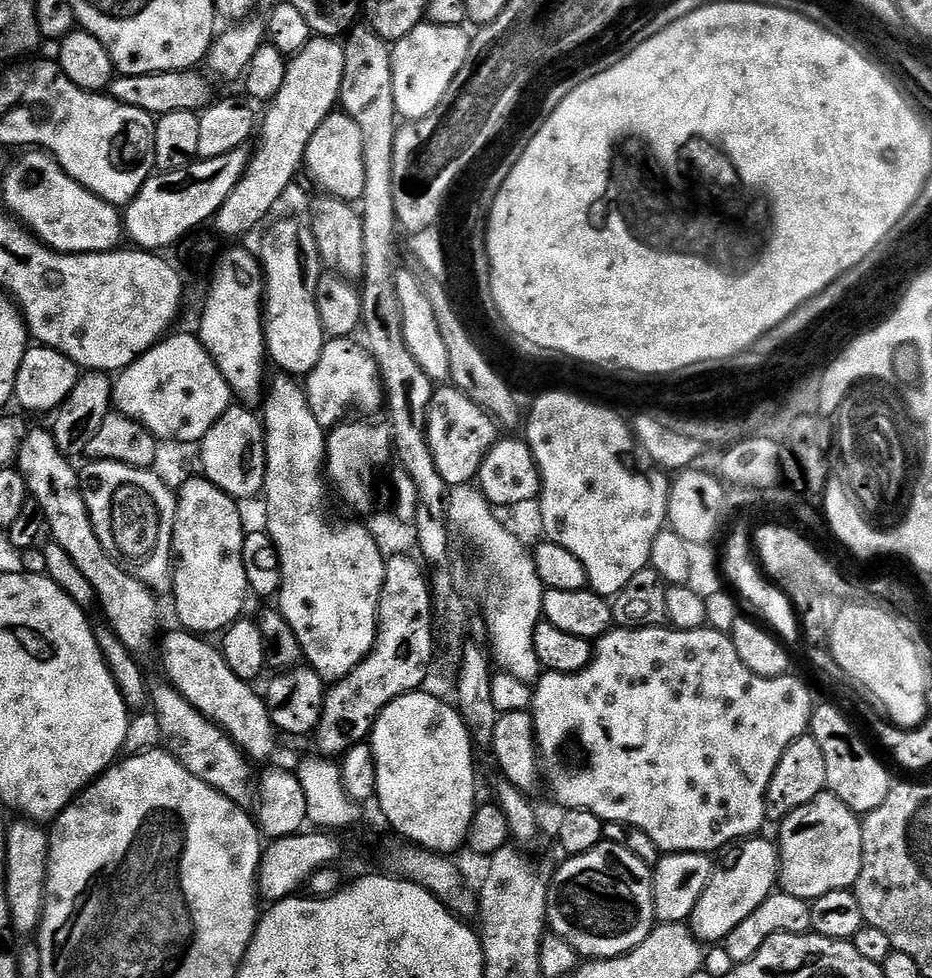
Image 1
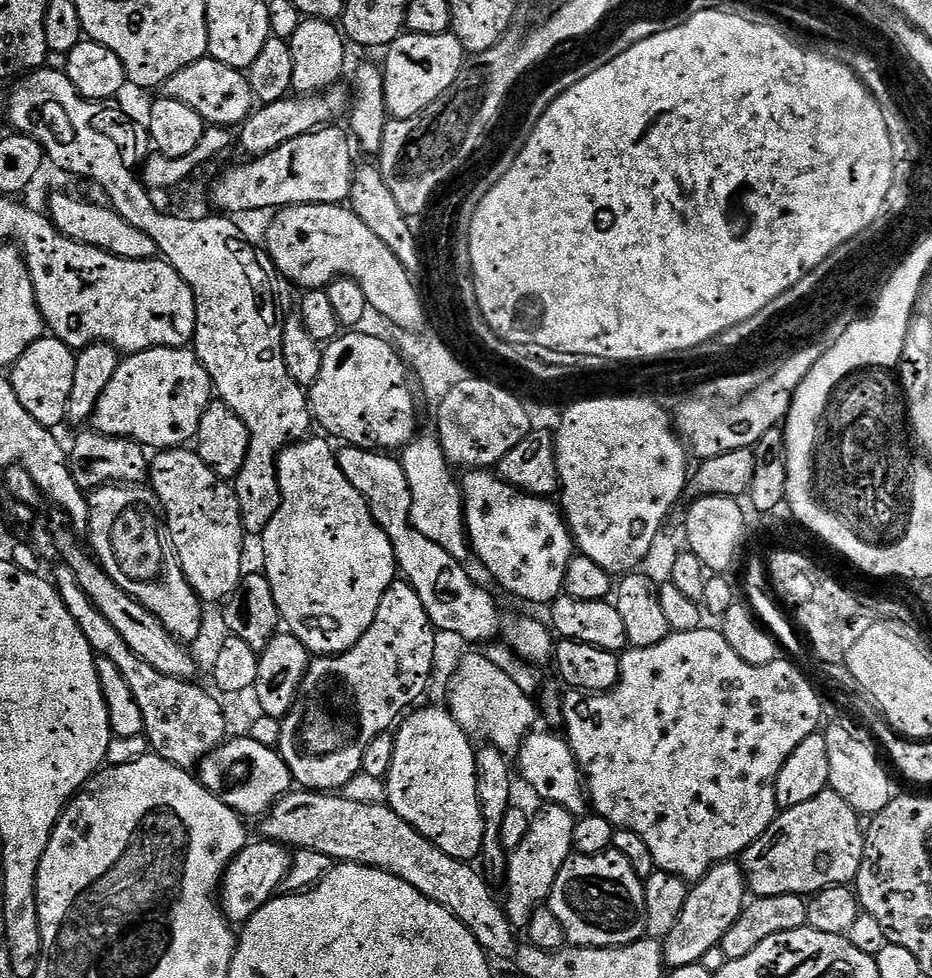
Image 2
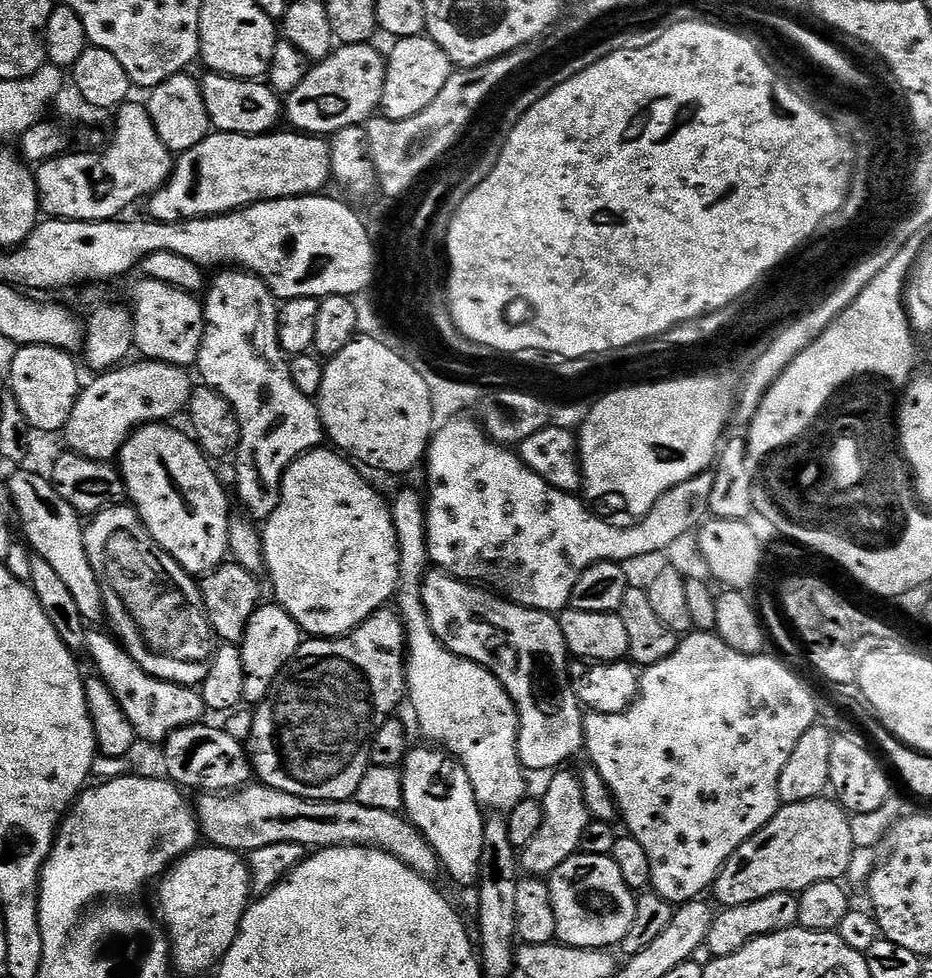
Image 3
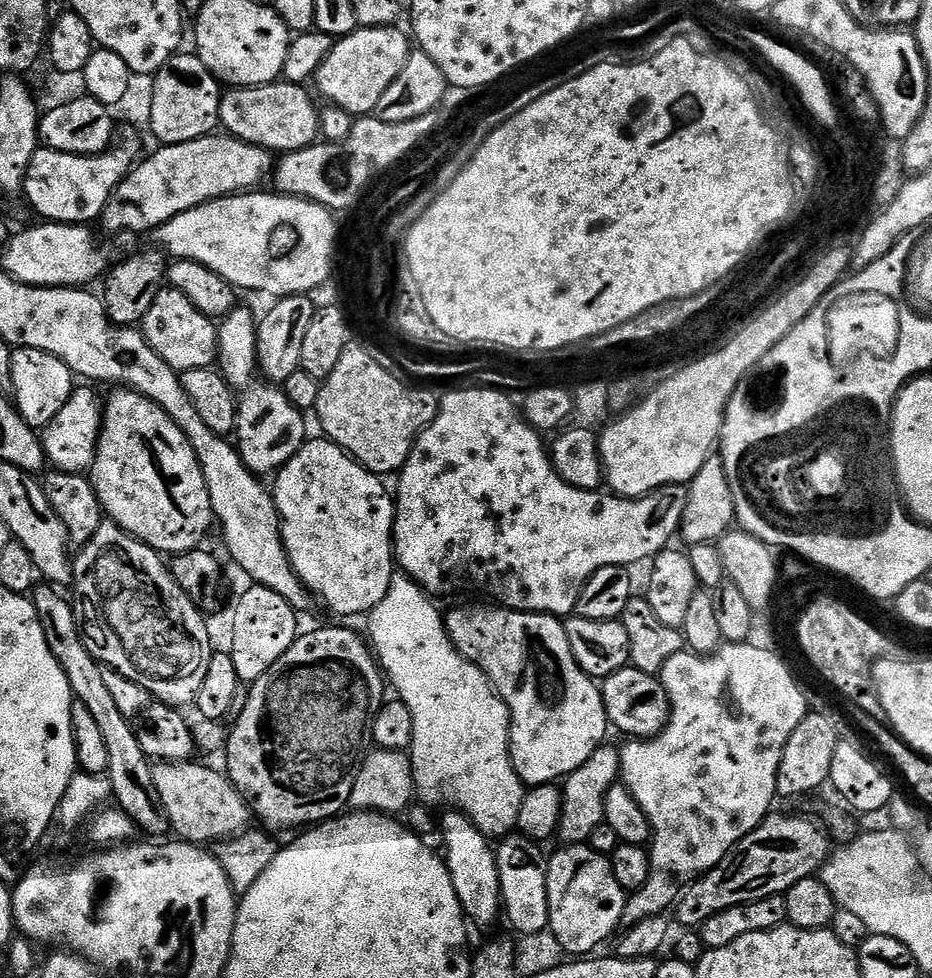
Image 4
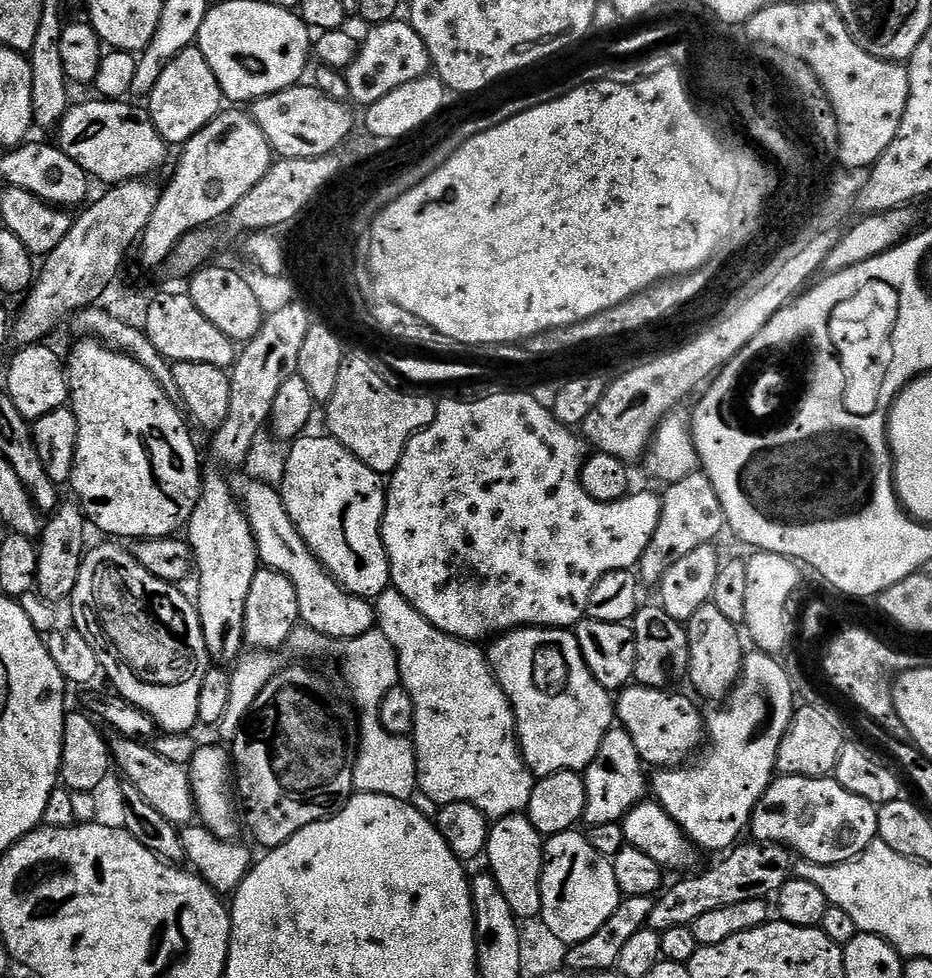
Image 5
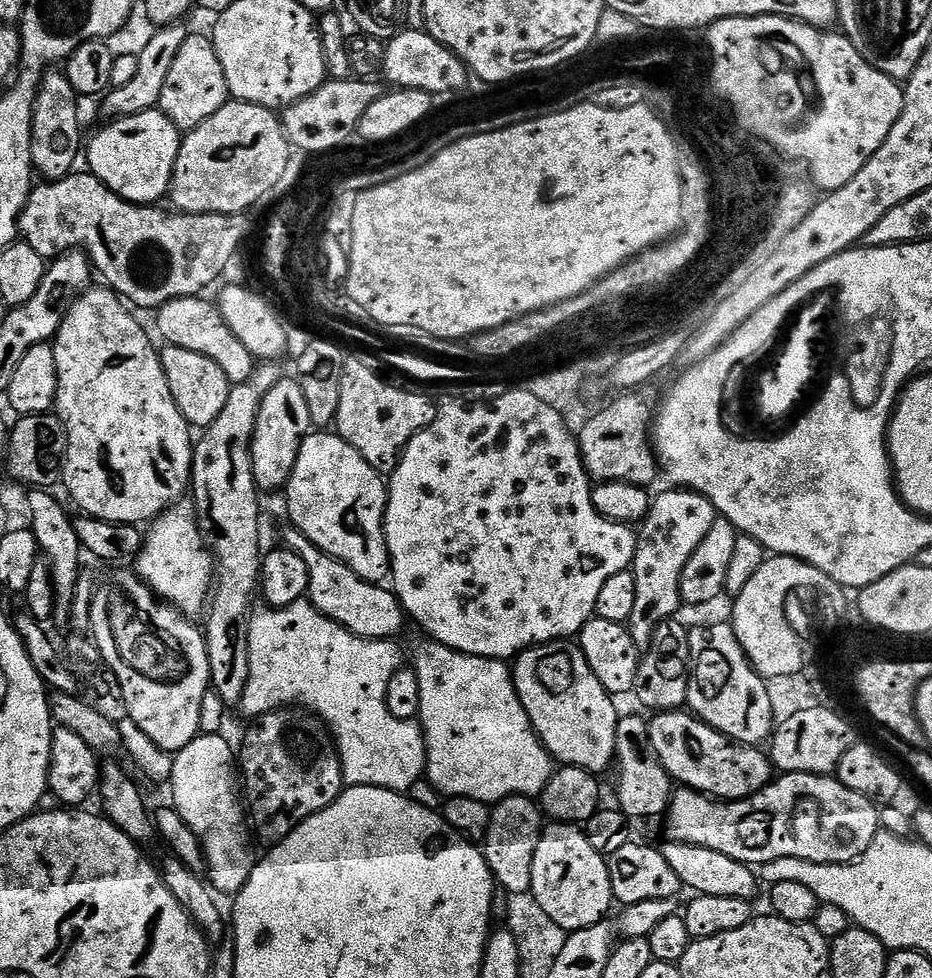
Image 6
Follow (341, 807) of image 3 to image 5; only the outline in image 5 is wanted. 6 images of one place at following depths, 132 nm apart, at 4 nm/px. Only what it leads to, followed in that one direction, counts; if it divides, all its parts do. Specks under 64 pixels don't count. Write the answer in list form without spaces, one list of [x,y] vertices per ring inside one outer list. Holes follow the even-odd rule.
[[[125,736],[113,739],[110,747],[115,767],[122,773],[123,779],[133,784],[146,798],[146,802],[150,802],[150,806],[162,814],[162,818],[177,826],[187,826],[197,819],[196,799],[192,793],[187,767],[170,762],[170,758],[162,757],[147,743]]]

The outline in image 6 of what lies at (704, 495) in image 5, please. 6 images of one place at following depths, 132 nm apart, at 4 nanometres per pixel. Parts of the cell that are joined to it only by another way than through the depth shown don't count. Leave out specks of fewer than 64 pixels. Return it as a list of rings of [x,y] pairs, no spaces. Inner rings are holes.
[[[679,486],[669,489],[652,496],[648,517],[640,521],[636,533],[636,553],[630,569],[634,574],[635,601],[626,627],[642,650],[652,641],[654,630],[673,619],[682,608],[682,570],[718,518],[716,507],[702,494]]]

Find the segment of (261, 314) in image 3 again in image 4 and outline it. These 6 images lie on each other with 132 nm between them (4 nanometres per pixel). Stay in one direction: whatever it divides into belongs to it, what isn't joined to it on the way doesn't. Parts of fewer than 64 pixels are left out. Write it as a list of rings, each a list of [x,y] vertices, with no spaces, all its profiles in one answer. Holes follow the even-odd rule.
[[[243,306],[233,308],[229,316],[218,324],[220,346],[218,349],[218,368],[224,373],[230,385],[238,393],[236,410],[236,431],[234,440],[240,456],[247,468],[259,476],[271,475],[279,471],[290,458],[304,445],[304,416],[301,409],[294,407],[286,398],[283,387],[263,379],[255,380],[256,362],[256,325],[257,317]]]

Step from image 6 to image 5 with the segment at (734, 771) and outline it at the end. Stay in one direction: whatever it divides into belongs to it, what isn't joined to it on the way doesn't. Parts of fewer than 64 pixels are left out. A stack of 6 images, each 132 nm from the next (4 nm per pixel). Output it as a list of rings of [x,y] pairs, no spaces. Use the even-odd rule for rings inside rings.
[[[633,682],[614,700],[614,716],[619,727],[624,728],[630,734],[630,738],[634,738],[634,746],[638,746],[638,754],[645,765],[656,770],[678,768],[689,763],[701,751],[706,740],[705,713],[703,711],[700,713],[699,706],[690,697],[672,691],[668,688],[651,688]]]

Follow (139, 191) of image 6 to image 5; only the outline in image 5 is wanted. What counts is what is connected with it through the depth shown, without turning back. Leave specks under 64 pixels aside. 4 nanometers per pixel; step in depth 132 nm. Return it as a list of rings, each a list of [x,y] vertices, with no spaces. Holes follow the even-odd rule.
[[[95,99],[85,104],[76,102],[69,107],[58,125],[58,147],[74,158],[93,181],[101,180],[104,186],[151,177],[151,172],[167,158],[170,148],[158,134],[147,111],[143,107],[135,108],[129,102]]]

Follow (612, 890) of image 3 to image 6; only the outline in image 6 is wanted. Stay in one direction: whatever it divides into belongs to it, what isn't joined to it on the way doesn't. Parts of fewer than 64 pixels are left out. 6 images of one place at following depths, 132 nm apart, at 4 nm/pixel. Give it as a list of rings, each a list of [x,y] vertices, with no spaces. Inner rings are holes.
[[[552,822],[541,831],[538,850],[534,850],[531,894],[566,933],[586,930],[609,915],[614,897],[608,862],[590,846],[583,827]]]

